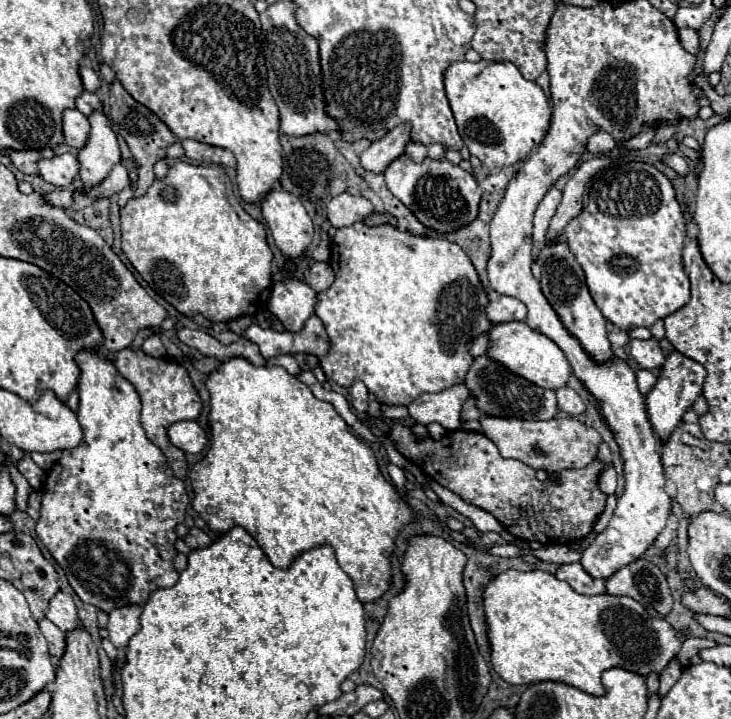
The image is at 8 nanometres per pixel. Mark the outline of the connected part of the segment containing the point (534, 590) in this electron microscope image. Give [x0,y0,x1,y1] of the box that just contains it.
[485,571,681,695]

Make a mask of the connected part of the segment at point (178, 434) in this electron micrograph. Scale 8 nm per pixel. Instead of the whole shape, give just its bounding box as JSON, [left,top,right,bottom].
[169,421,207,453]

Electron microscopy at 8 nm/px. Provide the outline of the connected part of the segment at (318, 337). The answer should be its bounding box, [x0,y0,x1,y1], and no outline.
[245,315,331,359]

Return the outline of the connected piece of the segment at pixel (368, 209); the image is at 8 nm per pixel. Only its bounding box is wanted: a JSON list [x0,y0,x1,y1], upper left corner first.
[327,193,373,227]

